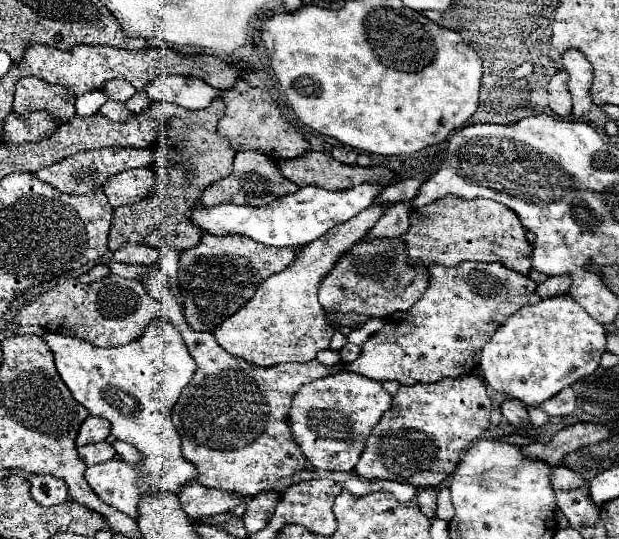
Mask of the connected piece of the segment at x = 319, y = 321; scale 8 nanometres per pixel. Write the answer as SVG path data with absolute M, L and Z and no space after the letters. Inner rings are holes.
M372 203L366 207L366 211L350 219L350 223L342 223L342 227L334 227L334 231L322 235L322 239L302 247L300 257L288 269L266 279L242 309L238 309L214 329L214 339L218 345L230 355L238 355L260 367L272 367L286 361L306 363L312 361L318 351L328 349L334 327L326 323L322 305L318 303L322 275L326 275L326 271L330 271L330 267L334 267L338 261L338 255L362 239L390 207L392 203Z

